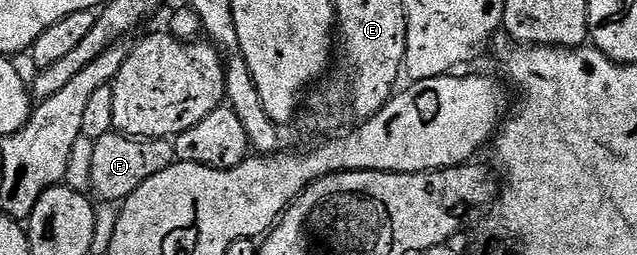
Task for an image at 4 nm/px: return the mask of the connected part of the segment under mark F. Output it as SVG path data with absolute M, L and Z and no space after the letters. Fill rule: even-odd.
M112 132L94 139L91 148L91 184L90 193L96 199L107 204L122 204L127 197L145 180L157 176L157 172L165 172L165 168L174 166L175 144L165 138L128 138L125 134Z

